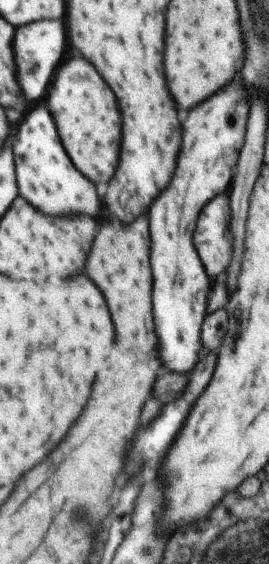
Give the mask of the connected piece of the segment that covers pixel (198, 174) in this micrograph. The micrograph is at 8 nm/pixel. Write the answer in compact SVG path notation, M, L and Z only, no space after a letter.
M240 78L232 82L224 92L216 92L212 98L208 98L204 104L192 108L188 112L188 118L182 122L182 148L176 164L176 172L168 184L168 188L154 200L150 206L150 236L152 236L152 252L150 252L150 264L152 264L152 310L154 310L154 330L158 336L158 352L162 358L162 364L170 372L186 374L190 372L198 358L200 358L200 326L206 316L206 302L210 292L210 280L204 272L204 266L200 258L196 256L196 250L192 246L192 232L196 218L200 214L200 208L214 198L218 192L224 192L232 180L232 166L238 160L238 152L244 144L244 126L248 118L248 100L246 94L240 88Z

